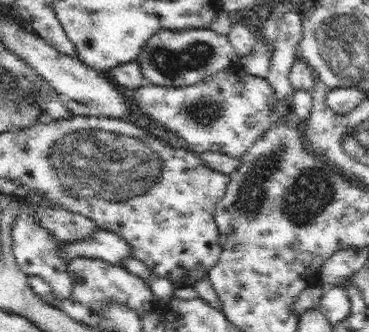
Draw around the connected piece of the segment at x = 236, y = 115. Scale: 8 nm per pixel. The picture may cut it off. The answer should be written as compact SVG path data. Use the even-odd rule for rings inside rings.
M240 62L206 77L202 82L188 87L142 85L130 96L134 111L146 114L160 126L164 126L186 140L187 148L194 153L204 151L219 152L232 158L240 158L248 152L252 143L268 127L290 116L290 106L279 104L274 97L274 89L262 77L246 72Z

